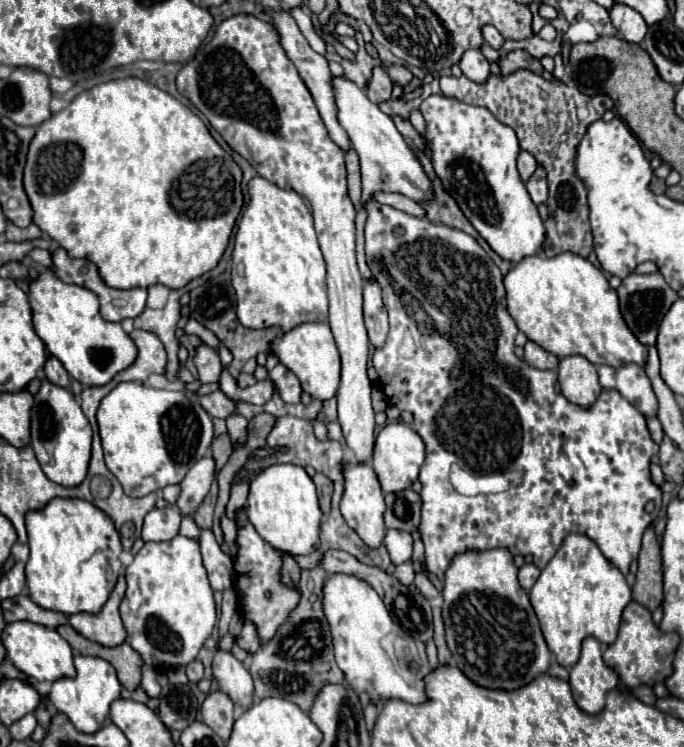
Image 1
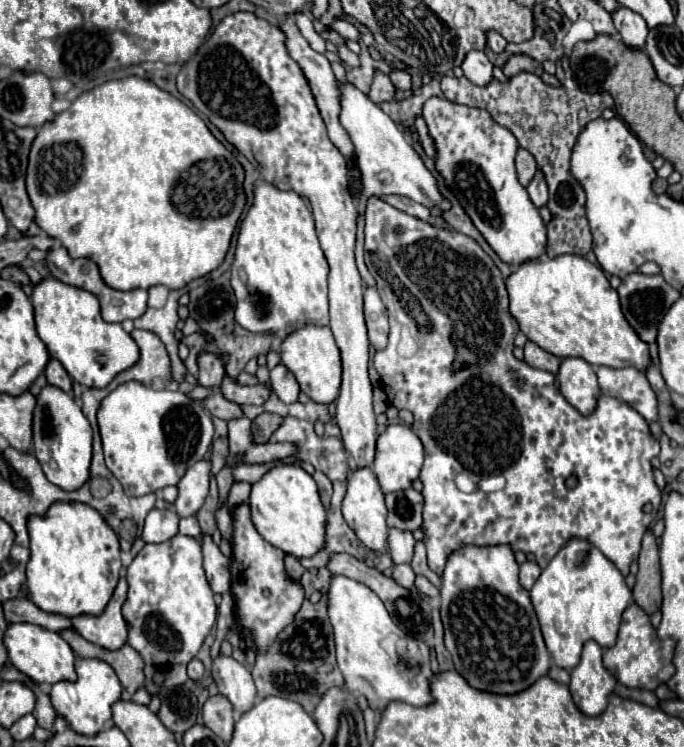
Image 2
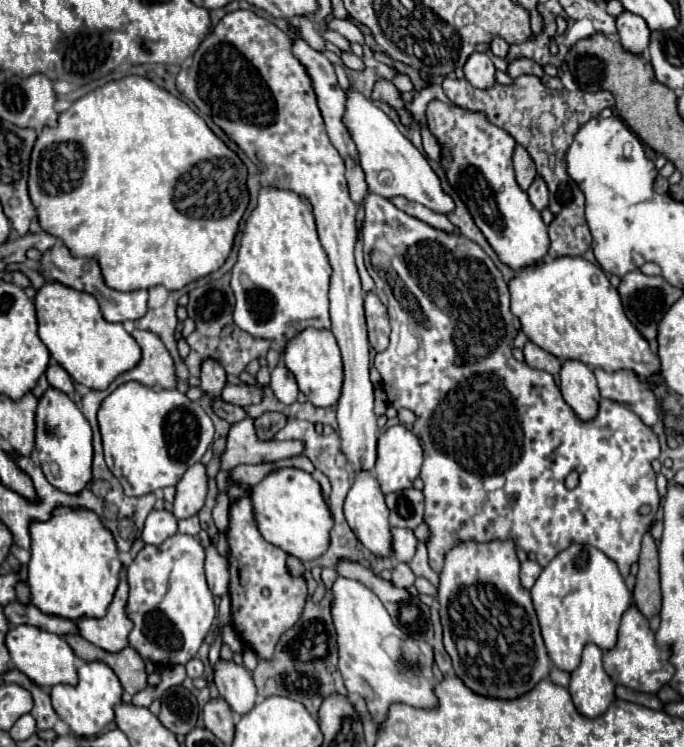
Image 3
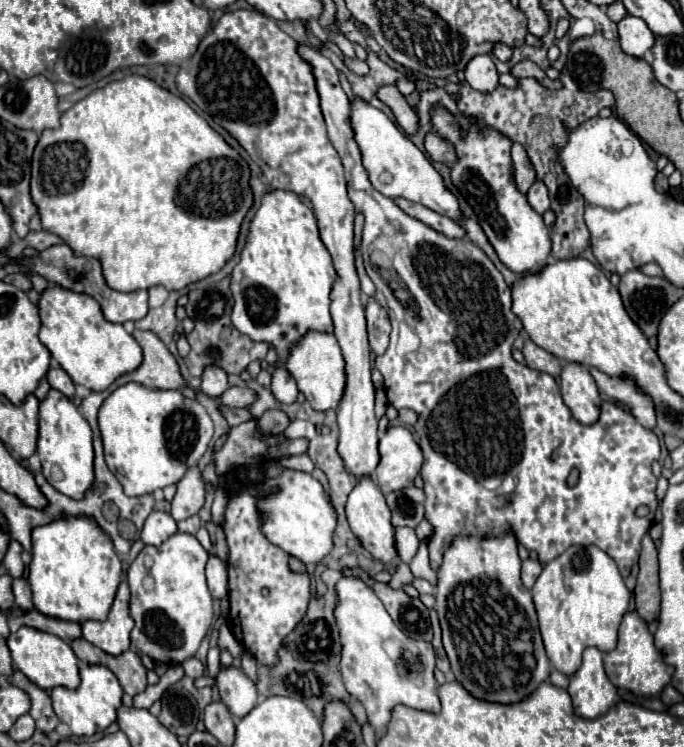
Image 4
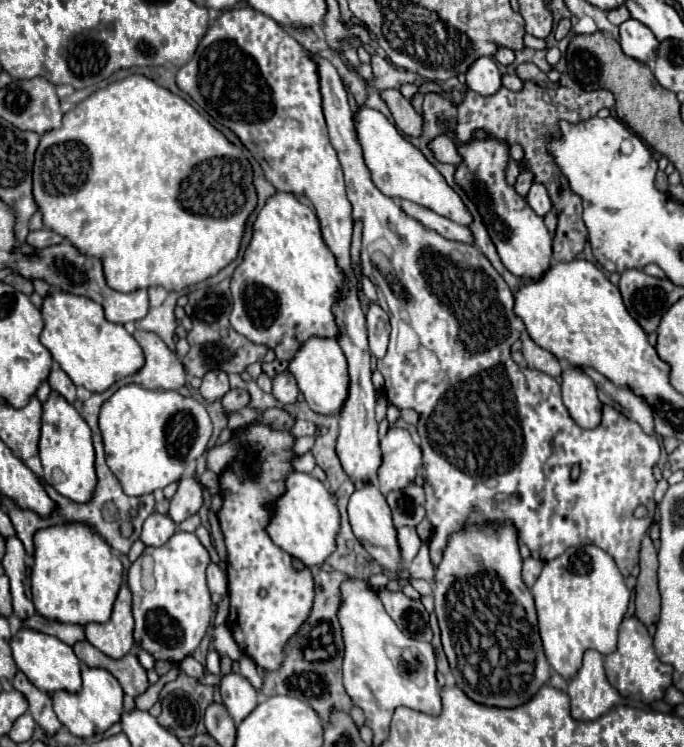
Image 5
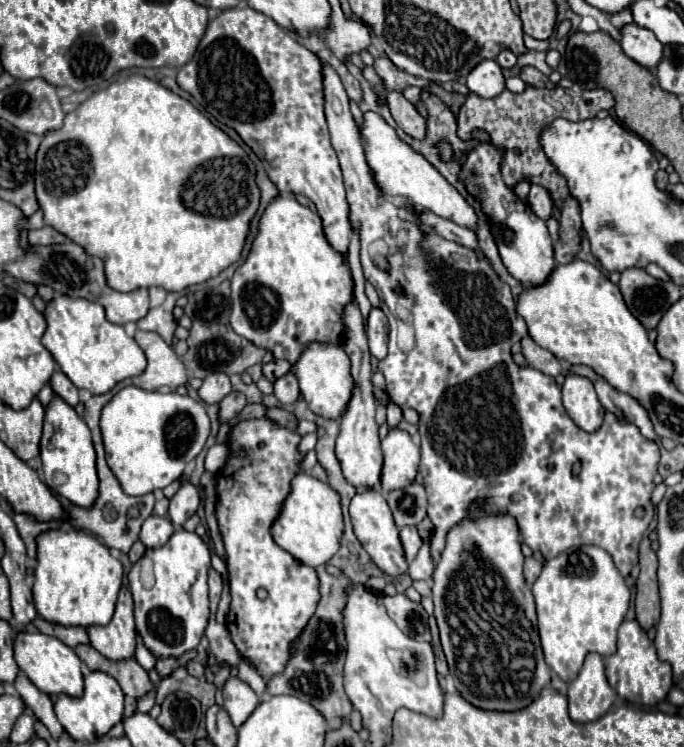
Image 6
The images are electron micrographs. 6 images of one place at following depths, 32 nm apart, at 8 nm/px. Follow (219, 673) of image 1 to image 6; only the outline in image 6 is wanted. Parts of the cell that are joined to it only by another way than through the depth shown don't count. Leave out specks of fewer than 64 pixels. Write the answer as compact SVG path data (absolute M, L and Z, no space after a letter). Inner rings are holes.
M230 676L224 682L222 696L224 696L224 710L230 714L230 718L232 718L236 728L258 706L258 696L254 694L254 690L246 682L242 682L238 676Z

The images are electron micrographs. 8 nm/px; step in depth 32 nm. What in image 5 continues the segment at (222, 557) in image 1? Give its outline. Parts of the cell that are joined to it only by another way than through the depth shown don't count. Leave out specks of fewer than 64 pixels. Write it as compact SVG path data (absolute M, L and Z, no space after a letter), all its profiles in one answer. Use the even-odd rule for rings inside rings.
M210 562L206 576L208 576L208 588L210 588L210 594L212 594L212 602L216 604L216 602L222 600L222 596L228 590L226 588L226 572L216 562Z

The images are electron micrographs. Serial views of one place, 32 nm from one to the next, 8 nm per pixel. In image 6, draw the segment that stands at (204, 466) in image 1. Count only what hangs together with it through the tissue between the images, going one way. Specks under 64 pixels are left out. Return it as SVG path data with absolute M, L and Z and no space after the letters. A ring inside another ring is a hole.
M188 478L182 482L180 490L172 496L170 508L168 508L168 518L172 520L174 526L182 526L192 514L196 514L200 506L200 488L194 486Z

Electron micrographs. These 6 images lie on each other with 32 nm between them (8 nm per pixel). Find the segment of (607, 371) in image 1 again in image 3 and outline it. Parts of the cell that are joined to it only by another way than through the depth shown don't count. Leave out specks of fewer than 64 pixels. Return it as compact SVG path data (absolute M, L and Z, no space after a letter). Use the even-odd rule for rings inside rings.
M594 368L598 378L598 388L604 398L612 398L618 402L630 404L630 408L642 418L644 424L654 426L658 422L658 402L648 382L632 370L608 372L602 368Z

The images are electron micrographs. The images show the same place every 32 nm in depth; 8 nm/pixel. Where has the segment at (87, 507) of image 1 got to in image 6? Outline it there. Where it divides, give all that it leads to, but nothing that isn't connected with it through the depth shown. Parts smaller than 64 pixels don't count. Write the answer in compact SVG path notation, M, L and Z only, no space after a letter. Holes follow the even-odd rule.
M48 530L42 532L36 538L36 568L34 568L34 606L38 610L38 614L52 622L52 624L60 624L60 626L82 626L88 628L92 624L104 626L112 620L114 614L114 606L116 606L116 598L118 598L118 590L122 586L122 564L118 558L114 558L110 554L110 548L106 544L102 544L96 536L88 534L86 530Z

